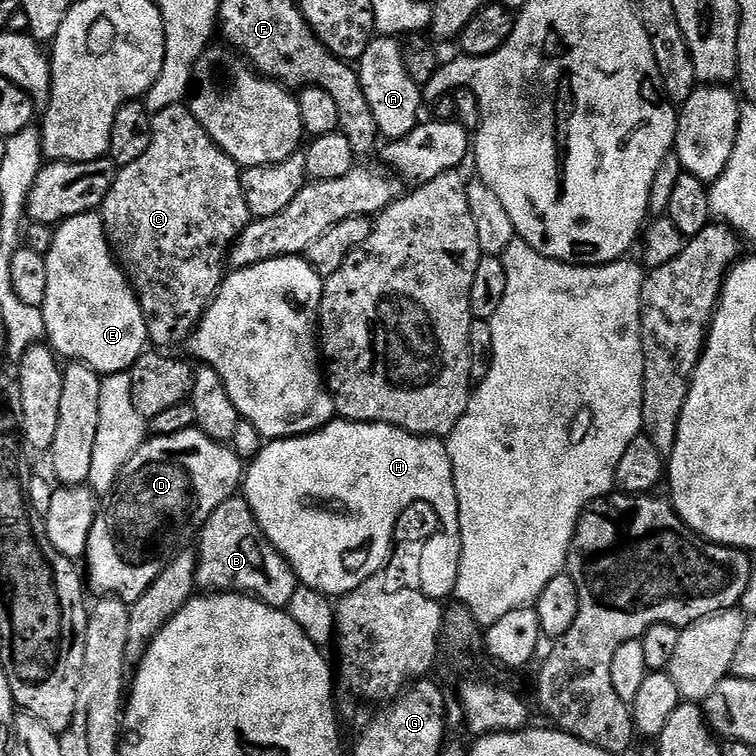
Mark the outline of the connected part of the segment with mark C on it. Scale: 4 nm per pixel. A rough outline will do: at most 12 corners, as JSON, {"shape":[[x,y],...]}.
{"shape":[[183,103],[99,214],[157,349],[187,341],[250,222]]}

